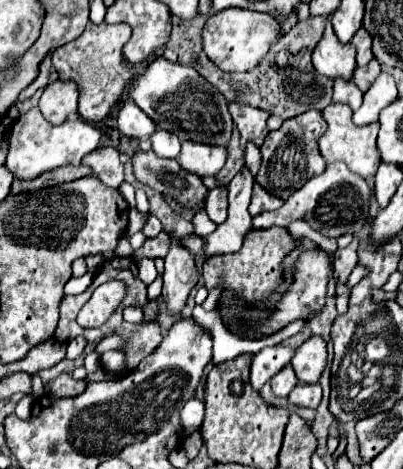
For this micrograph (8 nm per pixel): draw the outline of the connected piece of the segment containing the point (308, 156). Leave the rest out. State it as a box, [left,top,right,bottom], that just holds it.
[257,110,325,200]

